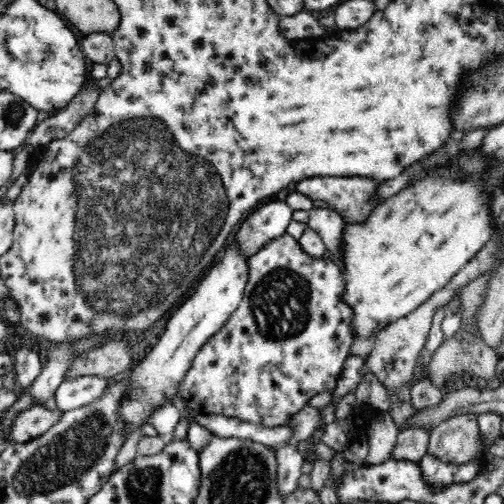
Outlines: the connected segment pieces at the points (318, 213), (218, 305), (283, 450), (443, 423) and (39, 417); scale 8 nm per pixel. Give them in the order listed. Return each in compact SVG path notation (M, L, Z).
M331 208L310 210L309 223L310 229L315 230L324 242L326 250L336 256L338 260L342 259L344 241L344 228L347 224L343 218L336 214Z
M234 239L228 246L224 256L208 271L208 276L200 282L195 292L185 301L168 319L164 333L151 349L144 360L131 369L130 390L124 398L124 404L120 408L120 415L126 421L126 429L137 431L149 412L166 399L174 402L177 393L177 384L190 366L194 355L200 347L223 327L235 310L238 310L248 284L248 272L250 272L249 258L243 252L238 239Z
M283 443L274 448L278 466L278 489L286 498L292 490L299 488L298 479L303 474L302 463L305 461L294 443Z
M476 413L447 416L431 428L429 453L445 462L464 464L478 456L479 436L480 427Z
M32 405L29 409L18 411L7 432L12 443L24 443L44 434L63 412L51 412L44 406Z

